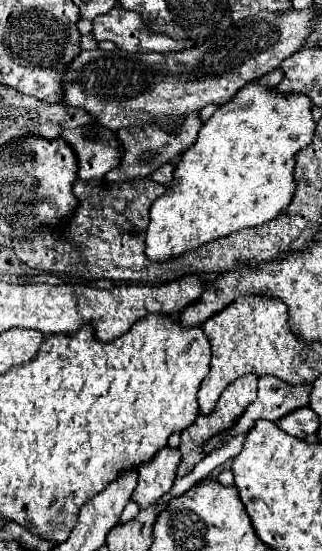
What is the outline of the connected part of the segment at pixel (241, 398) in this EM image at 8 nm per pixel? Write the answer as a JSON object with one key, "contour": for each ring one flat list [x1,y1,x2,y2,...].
{"contour":[[242,376,242,378,238,378,234,384,230,384,222,392,222,396,220,396,220,400,218,400,218,404,216,404,216,408,214,408,214,412,210,416,198,416,198,420,190,428,186,428,186,432,182,432,182,436,180,436,180,448,178,448,182,452,180,476,190,474,194,470,194,466,204,458,202,446,206,444,206,440,210,440,210,438,218,436,218,434,226,432,228,428,232,428,236,424,236,420,244,414,244,410,256,400,256,396,258,396,256,392,258,392,256,376]]}

